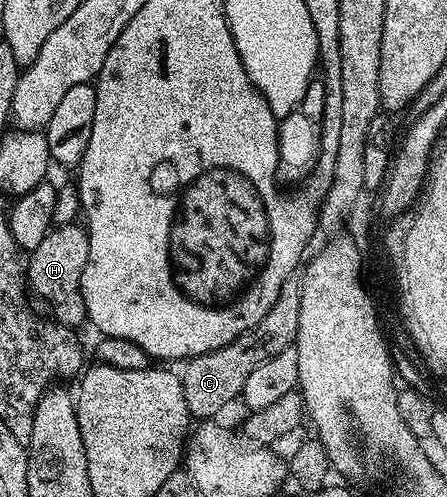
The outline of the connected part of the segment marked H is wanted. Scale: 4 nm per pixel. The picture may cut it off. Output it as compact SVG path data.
M84 224L58 225L49 230L41 243L27 257L27 285L32 296L45 301L52 320L61 325L85 325L85 300L81 294L83 267L89 258L89 230Z

